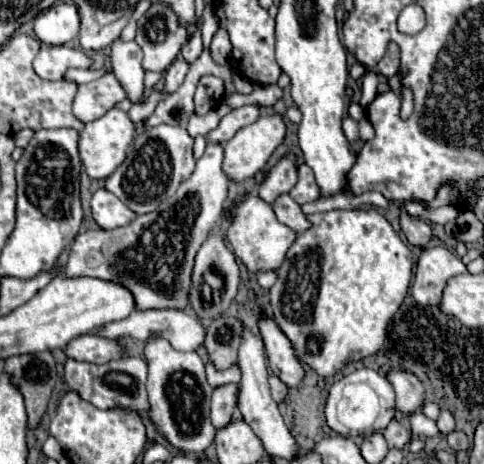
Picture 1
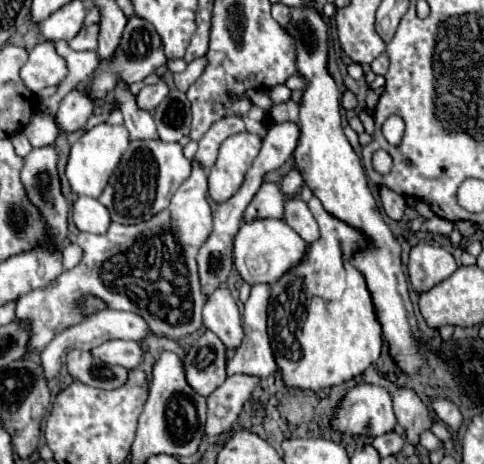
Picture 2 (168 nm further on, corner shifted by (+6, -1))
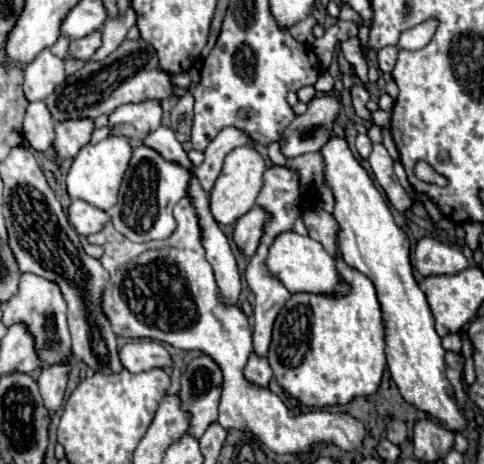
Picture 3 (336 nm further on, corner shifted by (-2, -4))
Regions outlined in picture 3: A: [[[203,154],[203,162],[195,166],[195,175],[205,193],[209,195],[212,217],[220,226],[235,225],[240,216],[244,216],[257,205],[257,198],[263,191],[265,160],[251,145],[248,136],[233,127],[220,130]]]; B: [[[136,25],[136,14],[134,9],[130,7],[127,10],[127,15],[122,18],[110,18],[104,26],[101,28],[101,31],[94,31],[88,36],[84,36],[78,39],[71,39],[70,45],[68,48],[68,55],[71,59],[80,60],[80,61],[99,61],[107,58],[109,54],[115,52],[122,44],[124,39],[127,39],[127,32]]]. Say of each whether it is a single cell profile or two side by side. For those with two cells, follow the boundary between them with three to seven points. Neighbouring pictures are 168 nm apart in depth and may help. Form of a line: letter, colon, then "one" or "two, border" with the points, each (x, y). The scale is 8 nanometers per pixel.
A: two, border (250, 144), (234, 147), (223, 158), (220, 173), (208, 194)
B: two, border (101, 31), (100, 44), (92, 54), (91, 60)

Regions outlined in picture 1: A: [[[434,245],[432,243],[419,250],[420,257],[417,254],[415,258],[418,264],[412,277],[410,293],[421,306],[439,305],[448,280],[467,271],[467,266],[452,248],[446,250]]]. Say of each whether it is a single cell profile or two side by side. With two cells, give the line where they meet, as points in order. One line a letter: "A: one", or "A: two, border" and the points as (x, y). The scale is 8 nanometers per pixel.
A: one

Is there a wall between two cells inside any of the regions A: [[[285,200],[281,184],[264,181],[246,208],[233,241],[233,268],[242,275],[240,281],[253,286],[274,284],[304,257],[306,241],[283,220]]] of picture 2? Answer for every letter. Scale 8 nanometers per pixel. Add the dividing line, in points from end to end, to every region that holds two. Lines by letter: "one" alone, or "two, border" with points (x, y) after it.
A: two, border (282, 219), (257, 217), (251, 220), (243, 220)

